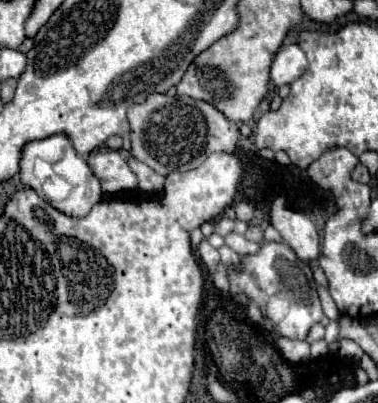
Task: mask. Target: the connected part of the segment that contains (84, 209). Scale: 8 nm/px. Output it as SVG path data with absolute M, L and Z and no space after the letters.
M51 135L47 139L27 143L23 149L19 175L23 185L37 191L39 197L69 217L85 217L91 207L103 197L99 181L95 179L85 159L75 153L67 135Z

